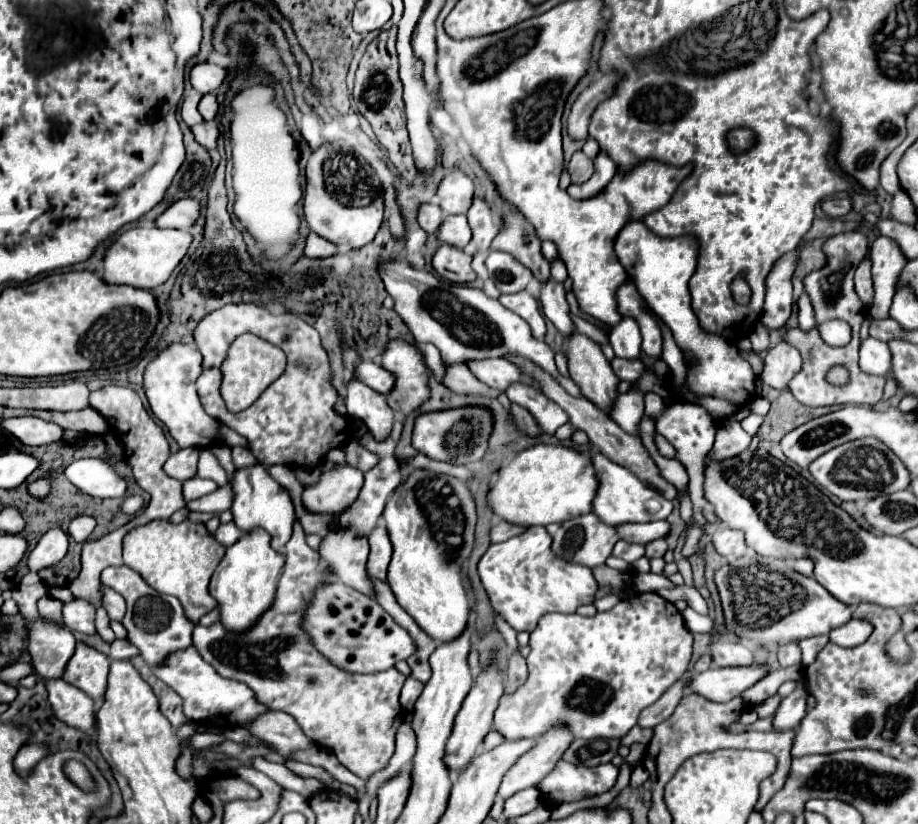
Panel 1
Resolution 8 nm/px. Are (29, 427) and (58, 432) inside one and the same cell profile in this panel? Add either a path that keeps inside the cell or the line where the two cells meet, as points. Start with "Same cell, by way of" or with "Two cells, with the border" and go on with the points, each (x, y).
Same cell, by way of (57, 433)

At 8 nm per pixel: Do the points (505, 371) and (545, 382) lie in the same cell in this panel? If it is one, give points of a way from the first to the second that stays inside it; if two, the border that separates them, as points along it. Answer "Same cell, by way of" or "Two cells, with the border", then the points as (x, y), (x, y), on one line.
Two cells, with the border (505, 357), (507, 361), (513, 362), (514, 366), (519, 367), (521, 371), (525, 373), (525, 375), (532, 376), (532, 378), (537, 381), (537, 388)

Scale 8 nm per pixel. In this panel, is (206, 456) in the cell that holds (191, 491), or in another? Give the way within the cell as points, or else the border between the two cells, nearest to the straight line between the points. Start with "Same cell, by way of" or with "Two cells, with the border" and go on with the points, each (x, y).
Two cells, with the border (197, 475), (199, 477), (210, 479), (214, 482), (217, 482), (219, 484), (219, 487)

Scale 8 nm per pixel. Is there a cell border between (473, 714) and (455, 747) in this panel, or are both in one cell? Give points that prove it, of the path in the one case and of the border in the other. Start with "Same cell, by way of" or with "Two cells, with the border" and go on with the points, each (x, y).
Same cell, by way of (461, 731)

